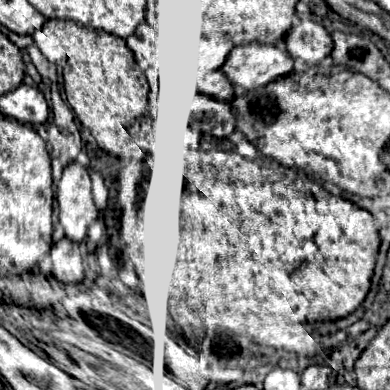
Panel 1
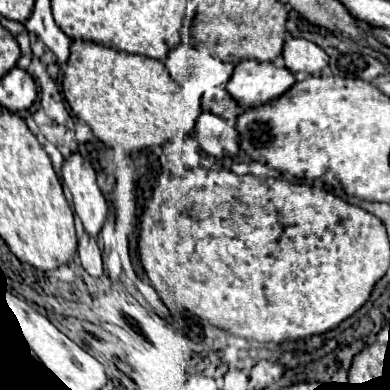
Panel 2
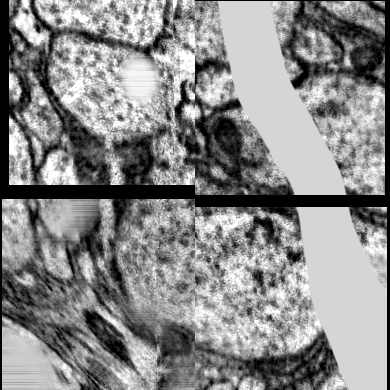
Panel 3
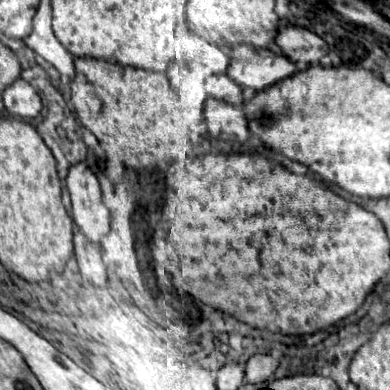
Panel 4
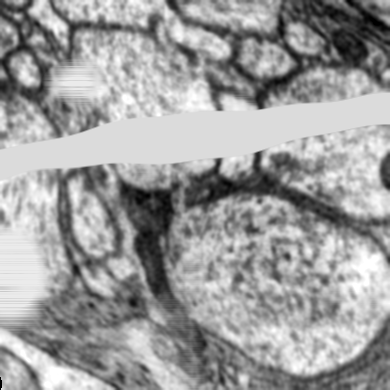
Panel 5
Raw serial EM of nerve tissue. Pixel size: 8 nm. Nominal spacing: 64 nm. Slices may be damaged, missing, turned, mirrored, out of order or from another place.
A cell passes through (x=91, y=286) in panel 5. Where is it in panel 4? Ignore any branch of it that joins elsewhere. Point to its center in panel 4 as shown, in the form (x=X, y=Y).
(x=92, y=265)

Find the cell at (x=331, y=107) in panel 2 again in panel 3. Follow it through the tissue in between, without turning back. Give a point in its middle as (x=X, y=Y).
(x=348, y=130)

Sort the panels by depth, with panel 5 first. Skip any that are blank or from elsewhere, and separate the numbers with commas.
5, 4, 2, 3, 1

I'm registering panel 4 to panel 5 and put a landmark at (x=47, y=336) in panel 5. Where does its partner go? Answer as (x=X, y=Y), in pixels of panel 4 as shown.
(x=47, y=321)

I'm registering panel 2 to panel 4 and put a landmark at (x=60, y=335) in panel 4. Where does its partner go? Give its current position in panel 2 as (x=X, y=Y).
(x=67, y=319)

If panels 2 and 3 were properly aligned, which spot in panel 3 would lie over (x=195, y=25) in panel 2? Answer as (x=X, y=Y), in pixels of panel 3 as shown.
(x=179, y=18)

